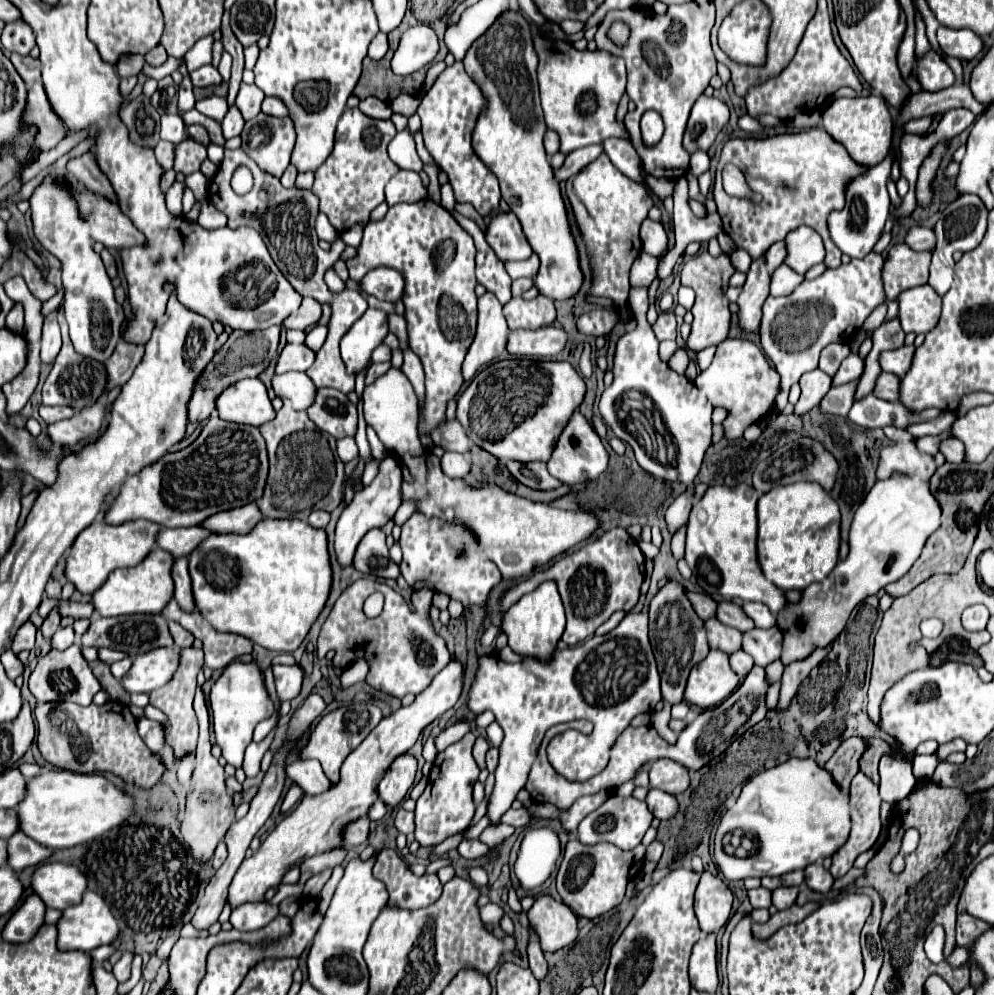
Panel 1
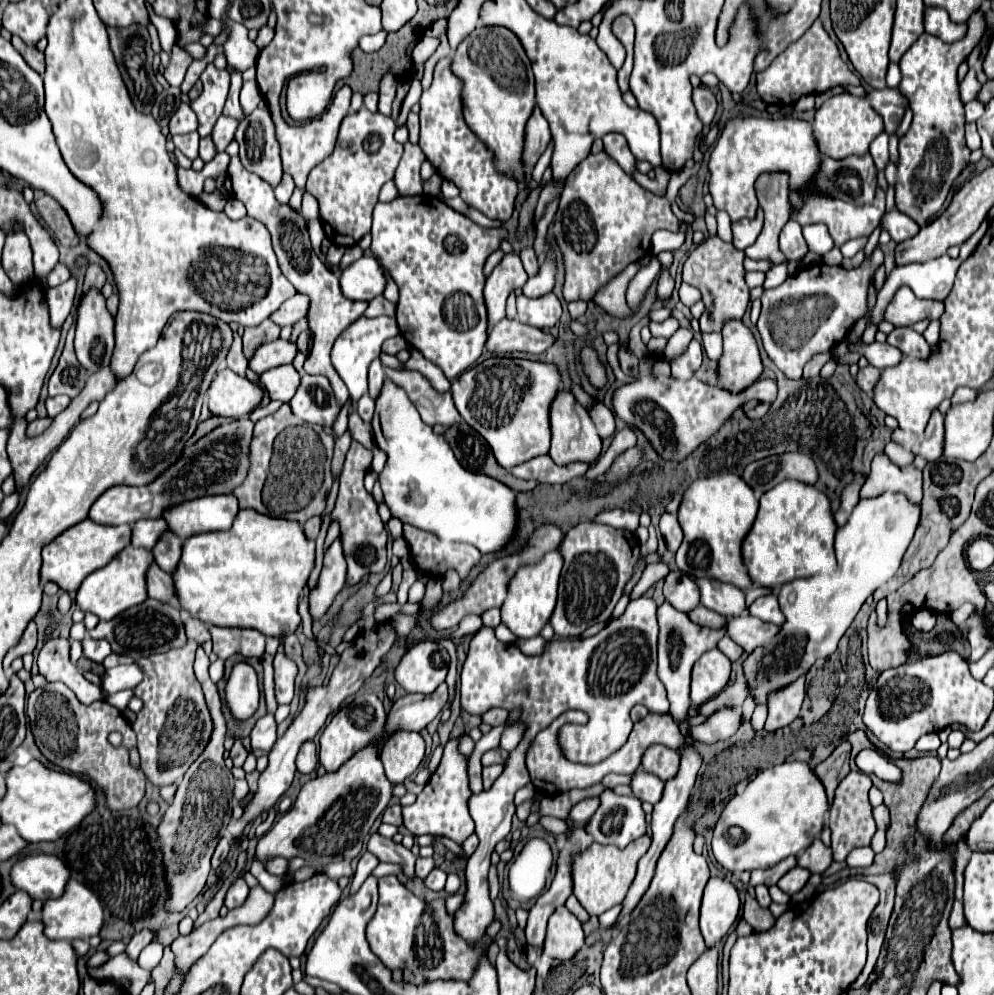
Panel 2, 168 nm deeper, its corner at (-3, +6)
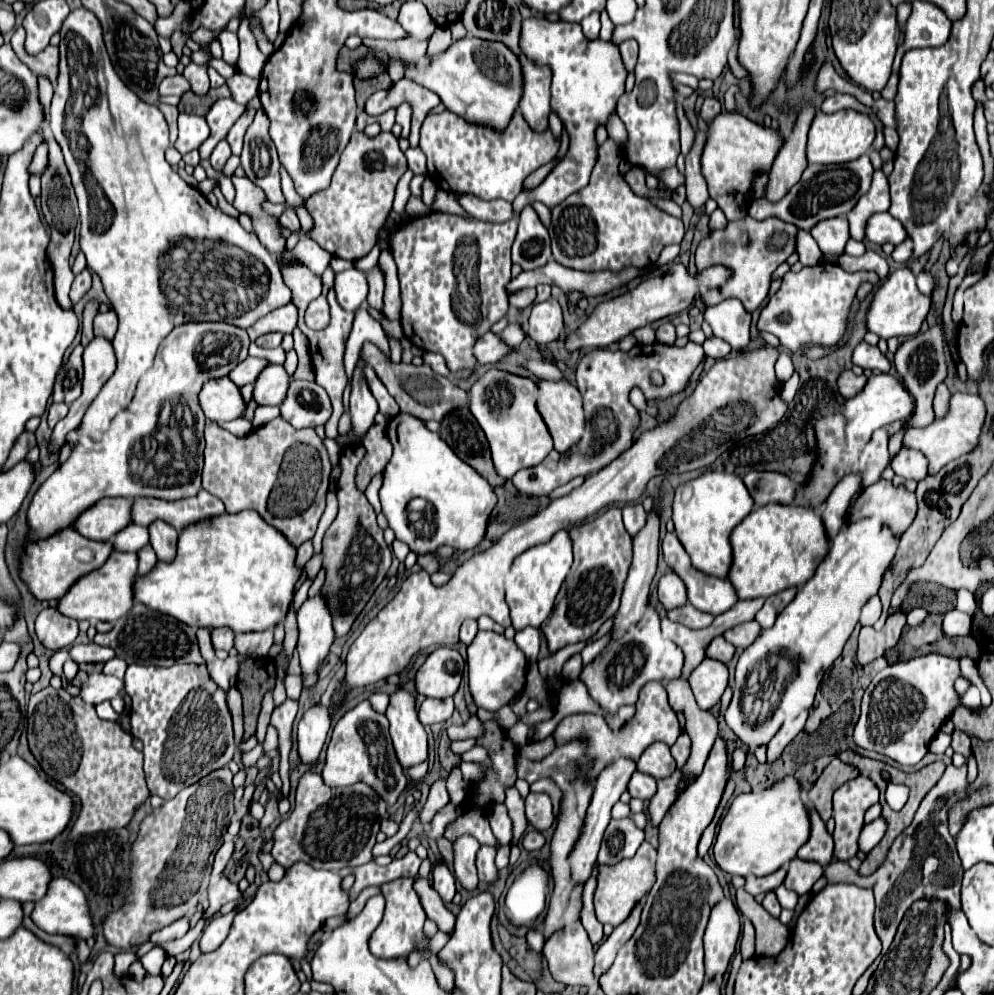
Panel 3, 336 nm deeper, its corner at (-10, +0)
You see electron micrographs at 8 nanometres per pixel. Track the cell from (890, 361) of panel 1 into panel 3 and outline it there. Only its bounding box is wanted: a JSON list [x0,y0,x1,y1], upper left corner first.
[852,342,892,372]

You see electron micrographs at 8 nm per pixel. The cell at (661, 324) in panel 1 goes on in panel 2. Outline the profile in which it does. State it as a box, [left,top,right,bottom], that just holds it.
[649,318,679,338]

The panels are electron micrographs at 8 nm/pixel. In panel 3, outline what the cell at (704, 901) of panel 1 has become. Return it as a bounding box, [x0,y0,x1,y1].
[704,898,740,976]

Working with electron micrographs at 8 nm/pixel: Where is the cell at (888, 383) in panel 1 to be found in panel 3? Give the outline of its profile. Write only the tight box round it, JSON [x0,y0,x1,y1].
[838,370,866,398]

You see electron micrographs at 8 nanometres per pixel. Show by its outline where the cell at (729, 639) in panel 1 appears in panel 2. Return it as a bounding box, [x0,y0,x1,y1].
[687,606,725,628]

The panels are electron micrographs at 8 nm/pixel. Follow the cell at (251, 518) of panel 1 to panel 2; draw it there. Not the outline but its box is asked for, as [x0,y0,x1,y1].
[165,494,239,538]

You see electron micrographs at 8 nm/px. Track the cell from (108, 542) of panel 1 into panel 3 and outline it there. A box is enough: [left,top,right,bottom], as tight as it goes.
[20,528,114,602]

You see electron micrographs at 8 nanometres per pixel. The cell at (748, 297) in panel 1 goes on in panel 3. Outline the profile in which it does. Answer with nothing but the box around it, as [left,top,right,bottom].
[764,108,814,202]

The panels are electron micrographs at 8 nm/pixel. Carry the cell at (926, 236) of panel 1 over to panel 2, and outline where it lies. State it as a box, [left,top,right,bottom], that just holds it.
[881,208,919,242]

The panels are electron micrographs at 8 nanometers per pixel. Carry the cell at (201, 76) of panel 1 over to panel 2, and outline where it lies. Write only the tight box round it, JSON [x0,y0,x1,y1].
[191,64,229,138]

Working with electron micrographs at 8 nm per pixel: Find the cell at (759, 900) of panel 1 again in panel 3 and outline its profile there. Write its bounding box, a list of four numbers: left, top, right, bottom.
[762,892,780,918]

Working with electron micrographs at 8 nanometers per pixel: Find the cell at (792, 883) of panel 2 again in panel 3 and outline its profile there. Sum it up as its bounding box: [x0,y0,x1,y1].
[784,858,824,896]

